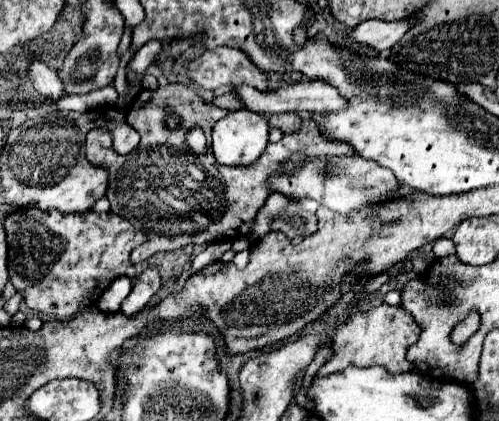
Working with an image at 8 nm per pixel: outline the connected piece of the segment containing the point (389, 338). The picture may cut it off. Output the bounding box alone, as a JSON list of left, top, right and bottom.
[318,305,420,375]

